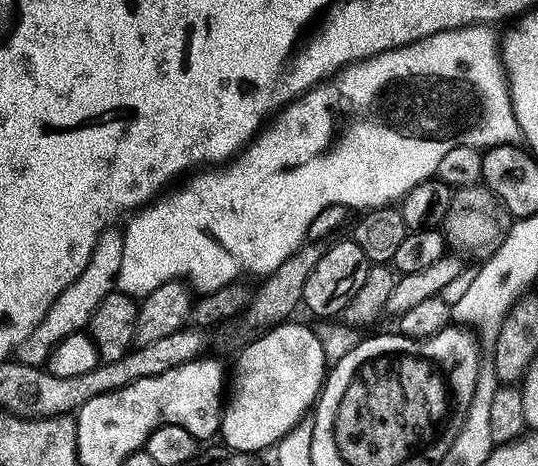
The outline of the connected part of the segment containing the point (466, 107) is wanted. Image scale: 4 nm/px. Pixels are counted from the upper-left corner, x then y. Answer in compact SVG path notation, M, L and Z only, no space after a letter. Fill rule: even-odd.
M470 24L464 28L454 28L453 30L445 30L432 36L426 36L417 42L406 44L400 48L389 48L386 52L378 52L375 56L368 56L365 60L357 60L354 64L339 69L330 78L324 79L313 88L306 89L298 98L284 104L270 117L266 126L260 127L250 143L234 158L226 161L222 166L215 166L210 170L196 171L192 175L195 176L192 180L184 179L182 183L175 186L180 186L180 188L172 187L170 190L164 191L150 204L138 209L122 225L122 228L124 227L123 233L115 232L119 230L104 232L99 237L97 246L89 258L89 266L86 270L57 297L53 306L45 314L45 318L35 327L32 336L19 345L17 349L18 359L25 364L46 365L48 354L51 353L51 349L54 348L57 342L61 342L61 338L65 338L74 332L82 332L90 325L91 315L101 302L101 298L105 298L105 294L124 292L130 296L142 298L153 290L165 286L165 282L170 280L189 282L190 287L196 293L202 294L216 291L227 284L236 283L240 278L243 278L246 272L270 274L277 270L298 248L302 247L307 240L309 222L313 222L313 218L317 218L317 214L321 214L321 210L325 210L325 206L341 204L348 210L354 210L354 208L361 208L359 210L386 208L402 201L406 193L413 190L423 180L432 179L436 175L441 158L444 158L445 154L448 154L449 150L453 150L454 147L486 150L496 148L502 144L518 145L521 137L517 126L517 118L513 114L511 92L507 89L507 71L503 68L501 55L501 36L498 31L495 33L495 30L490 24Z

